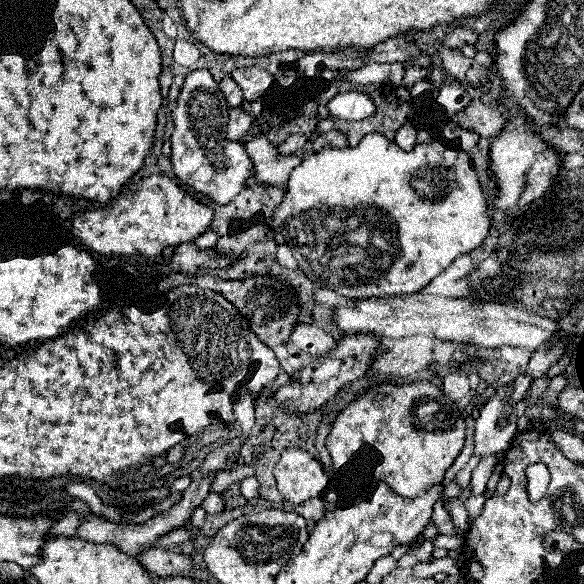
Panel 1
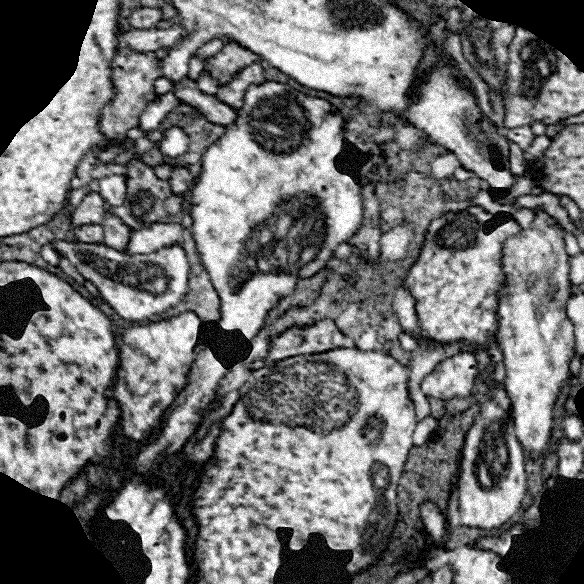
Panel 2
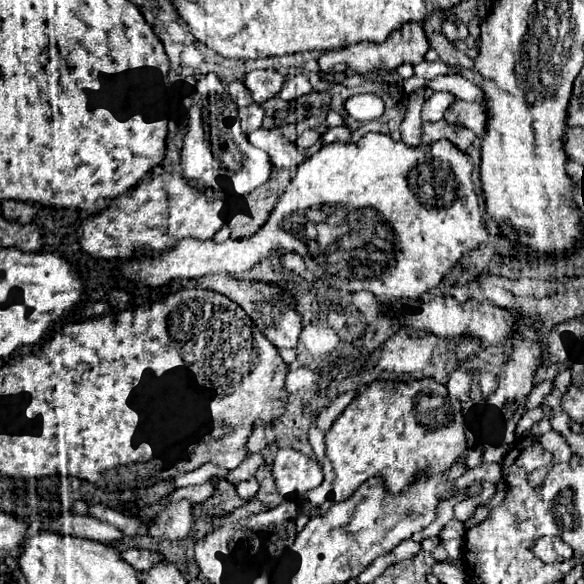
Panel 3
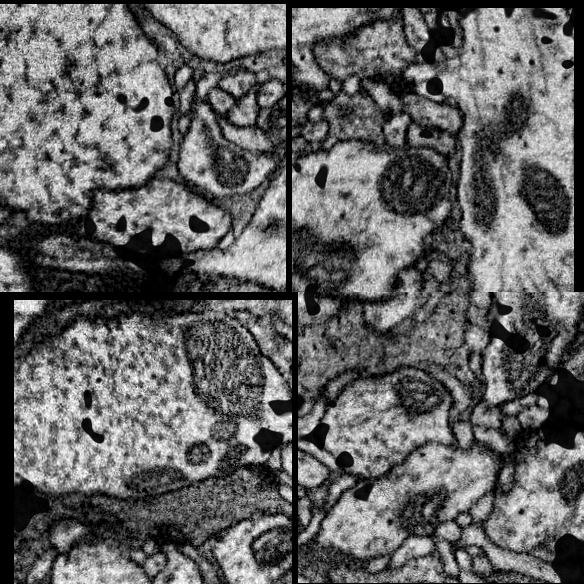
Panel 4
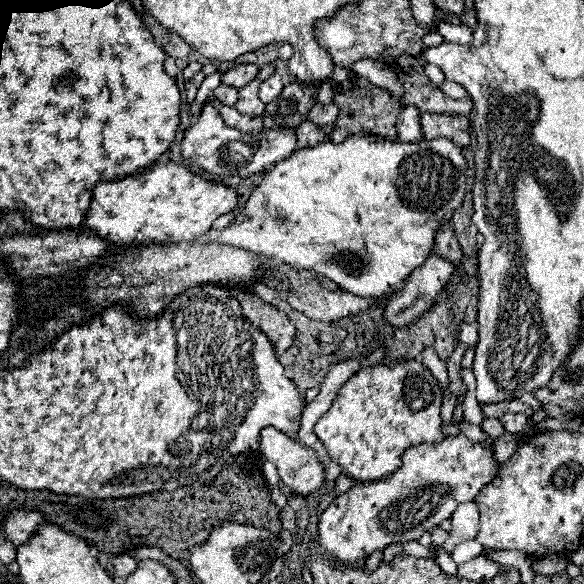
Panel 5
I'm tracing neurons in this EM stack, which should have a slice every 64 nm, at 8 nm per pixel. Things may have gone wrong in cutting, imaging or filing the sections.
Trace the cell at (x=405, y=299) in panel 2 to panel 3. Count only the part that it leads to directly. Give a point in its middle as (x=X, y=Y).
(x=331, y=412)

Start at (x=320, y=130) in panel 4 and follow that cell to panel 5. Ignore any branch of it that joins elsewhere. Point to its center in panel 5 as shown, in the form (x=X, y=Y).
(x=322, y=116)

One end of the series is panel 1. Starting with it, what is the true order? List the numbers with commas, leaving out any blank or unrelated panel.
1, 3, 2, 4, 5

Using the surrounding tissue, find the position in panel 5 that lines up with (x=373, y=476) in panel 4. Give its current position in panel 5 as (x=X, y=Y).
(x=367, y=481)

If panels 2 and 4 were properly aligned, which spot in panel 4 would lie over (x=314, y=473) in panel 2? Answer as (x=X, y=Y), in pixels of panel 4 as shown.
(x=162, y=403)

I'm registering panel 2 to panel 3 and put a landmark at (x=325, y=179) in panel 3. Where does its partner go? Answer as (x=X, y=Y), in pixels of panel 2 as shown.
(x=222, y=217)

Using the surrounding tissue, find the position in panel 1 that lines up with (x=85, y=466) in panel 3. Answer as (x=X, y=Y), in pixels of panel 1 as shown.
(x=94, y=467)

